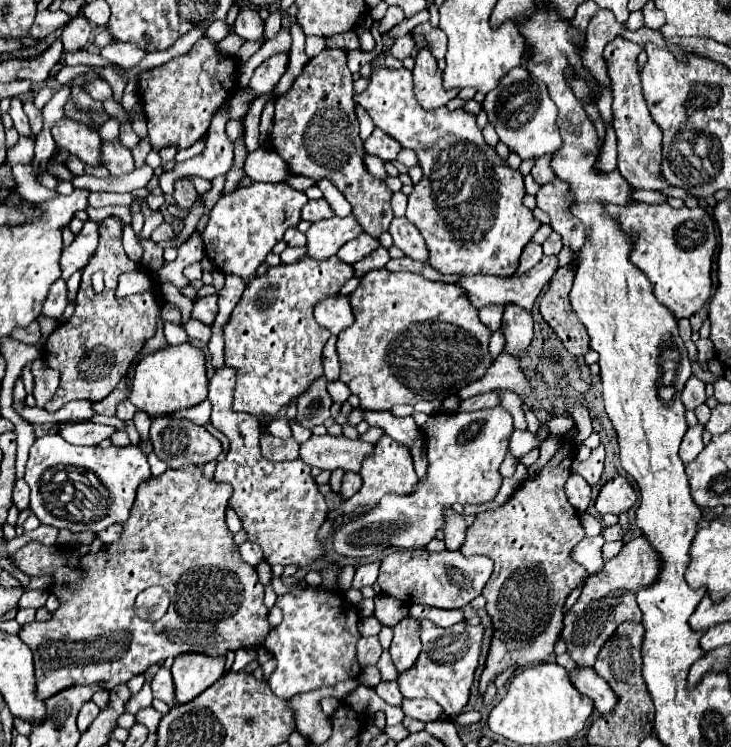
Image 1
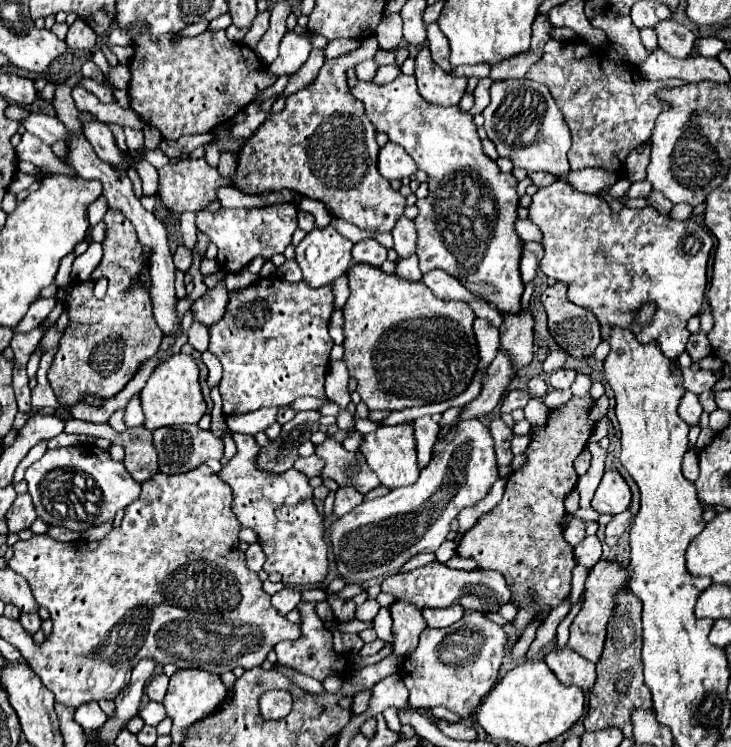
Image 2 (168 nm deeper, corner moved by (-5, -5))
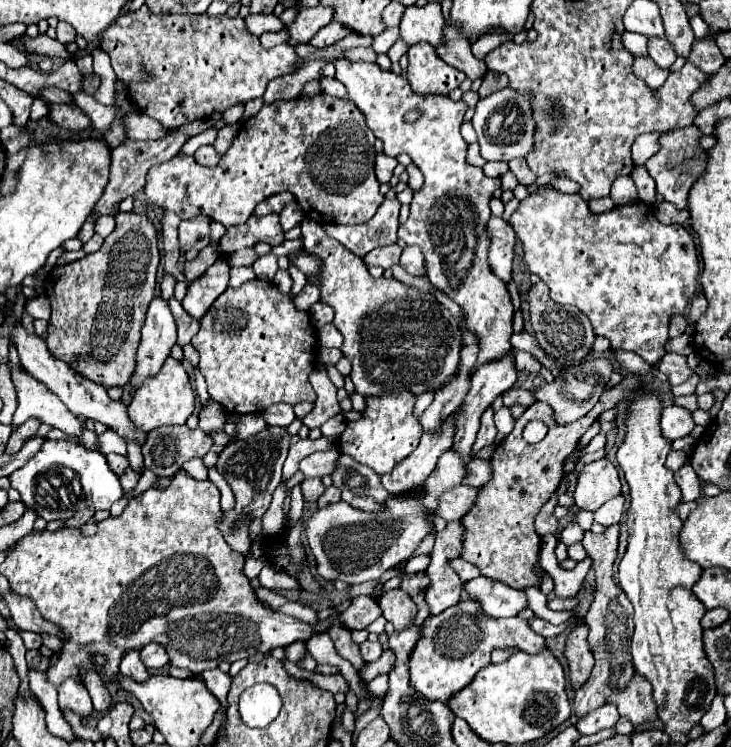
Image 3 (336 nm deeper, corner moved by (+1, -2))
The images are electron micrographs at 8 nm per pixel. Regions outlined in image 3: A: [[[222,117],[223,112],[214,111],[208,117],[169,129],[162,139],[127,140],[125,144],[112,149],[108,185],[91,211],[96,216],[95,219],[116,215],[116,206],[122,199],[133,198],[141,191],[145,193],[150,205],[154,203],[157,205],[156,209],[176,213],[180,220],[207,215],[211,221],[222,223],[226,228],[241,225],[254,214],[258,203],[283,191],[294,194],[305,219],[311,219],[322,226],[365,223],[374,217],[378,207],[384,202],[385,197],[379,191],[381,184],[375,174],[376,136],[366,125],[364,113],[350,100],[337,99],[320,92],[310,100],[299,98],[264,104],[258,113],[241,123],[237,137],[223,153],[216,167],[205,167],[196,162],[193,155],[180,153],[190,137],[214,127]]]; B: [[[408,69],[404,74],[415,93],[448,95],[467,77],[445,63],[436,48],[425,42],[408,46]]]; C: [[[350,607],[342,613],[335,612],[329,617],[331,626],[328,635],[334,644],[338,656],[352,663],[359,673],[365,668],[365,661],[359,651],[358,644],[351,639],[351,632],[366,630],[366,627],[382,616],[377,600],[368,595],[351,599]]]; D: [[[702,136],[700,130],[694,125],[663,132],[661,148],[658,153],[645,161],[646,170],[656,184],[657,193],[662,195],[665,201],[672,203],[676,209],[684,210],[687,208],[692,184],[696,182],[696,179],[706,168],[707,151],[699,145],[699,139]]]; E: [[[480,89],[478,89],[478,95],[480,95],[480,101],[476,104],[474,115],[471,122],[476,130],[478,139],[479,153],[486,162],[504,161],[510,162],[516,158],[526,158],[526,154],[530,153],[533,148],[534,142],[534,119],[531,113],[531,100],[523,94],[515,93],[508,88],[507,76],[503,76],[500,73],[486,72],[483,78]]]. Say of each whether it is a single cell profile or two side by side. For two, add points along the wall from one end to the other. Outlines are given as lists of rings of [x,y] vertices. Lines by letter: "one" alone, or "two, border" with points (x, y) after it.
A: two, border (180, 153), (155, 164), (148, 171), (143, 190)
B: one
C: two, border (339, 613), (335, 620), (351, 631)
D: one
E: two, border (507, 87), (495, 90), (480, 99)

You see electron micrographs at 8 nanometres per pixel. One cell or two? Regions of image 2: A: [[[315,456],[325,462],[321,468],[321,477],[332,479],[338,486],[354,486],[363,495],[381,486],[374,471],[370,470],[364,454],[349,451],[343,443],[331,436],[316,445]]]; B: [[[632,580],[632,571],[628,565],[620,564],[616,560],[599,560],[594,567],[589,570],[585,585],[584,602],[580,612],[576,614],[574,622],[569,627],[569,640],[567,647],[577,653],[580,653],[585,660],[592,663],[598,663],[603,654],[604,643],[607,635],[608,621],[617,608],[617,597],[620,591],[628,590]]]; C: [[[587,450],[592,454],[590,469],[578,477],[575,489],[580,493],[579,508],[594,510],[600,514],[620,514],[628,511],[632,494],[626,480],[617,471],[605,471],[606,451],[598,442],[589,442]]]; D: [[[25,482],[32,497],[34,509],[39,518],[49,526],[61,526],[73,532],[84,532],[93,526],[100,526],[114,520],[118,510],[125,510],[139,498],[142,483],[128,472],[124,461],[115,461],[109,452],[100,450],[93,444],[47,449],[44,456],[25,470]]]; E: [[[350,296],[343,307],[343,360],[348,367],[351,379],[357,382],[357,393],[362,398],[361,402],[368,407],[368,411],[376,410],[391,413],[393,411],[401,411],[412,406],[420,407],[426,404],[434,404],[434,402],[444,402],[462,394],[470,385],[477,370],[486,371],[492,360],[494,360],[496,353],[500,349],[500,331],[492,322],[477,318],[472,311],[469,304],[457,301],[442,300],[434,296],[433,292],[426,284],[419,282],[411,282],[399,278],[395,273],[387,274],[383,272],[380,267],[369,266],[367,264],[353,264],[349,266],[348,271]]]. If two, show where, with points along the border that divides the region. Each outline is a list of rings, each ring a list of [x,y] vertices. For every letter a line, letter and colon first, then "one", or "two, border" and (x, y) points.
A: one
B: one
C: two, border (605, 471), (591, 497), (591, 507)
D: one
E: two, border (476, 317), (473, 320), (472, 326), (478, 345), (478, 369)

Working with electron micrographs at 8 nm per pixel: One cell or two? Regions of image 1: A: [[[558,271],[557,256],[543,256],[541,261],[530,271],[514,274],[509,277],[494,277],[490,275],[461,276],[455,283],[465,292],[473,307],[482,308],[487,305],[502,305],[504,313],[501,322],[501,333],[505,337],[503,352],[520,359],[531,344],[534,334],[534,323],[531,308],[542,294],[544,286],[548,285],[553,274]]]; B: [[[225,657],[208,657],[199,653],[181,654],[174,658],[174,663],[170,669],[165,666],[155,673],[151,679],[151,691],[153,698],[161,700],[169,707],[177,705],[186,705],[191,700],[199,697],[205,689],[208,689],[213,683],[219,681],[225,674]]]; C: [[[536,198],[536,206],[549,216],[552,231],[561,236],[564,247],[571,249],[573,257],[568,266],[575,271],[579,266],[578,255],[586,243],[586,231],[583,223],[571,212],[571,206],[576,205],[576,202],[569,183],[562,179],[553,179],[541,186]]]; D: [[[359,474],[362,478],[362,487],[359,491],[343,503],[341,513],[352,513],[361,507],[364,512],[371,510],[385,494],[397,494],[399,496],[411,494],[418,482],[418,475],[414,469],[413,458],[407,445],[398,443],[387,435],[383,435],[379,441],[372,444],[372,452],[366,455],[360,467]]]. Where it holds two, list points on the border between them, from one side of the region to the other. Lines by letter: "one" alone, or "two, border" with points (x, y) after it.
A: two, border (505, 308), (508, 304), (515, 304), (530, 312)
B: two, border (170, 669), (174, 686), (175, 703)
C: one
D: one

